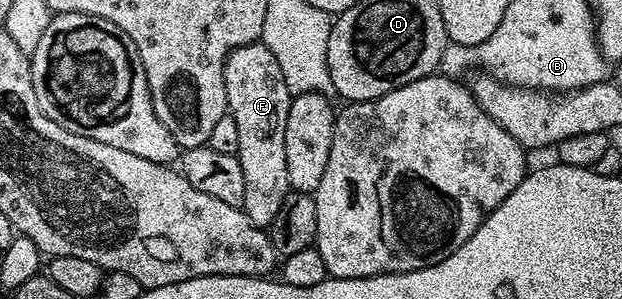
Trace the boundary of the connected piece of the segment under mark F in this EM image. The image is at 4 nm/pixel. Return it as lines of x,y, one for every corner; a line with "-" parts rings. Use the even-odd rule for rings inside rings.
258,41
243,45
229,54
225,62
225,88
229,102
228,114
233,116
235,125
239,128
239,149
236,156
239,165
243,165
243,210
245,216
257,227
268,228
283,208
285,196
291,191
287,181
287,149
283,145
283,132
287,130
287,113
291,98
287,81
283,81
283,73
279,70
279,61
275,61
275,53
271,53
265,43

